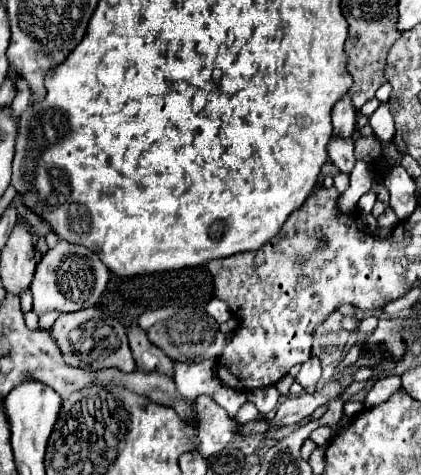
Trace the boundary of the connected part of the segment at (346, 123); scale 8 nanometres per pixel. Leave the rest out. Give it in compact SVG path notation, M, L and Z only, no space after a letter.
M347 92L343 98L339 98L339 102L331 110L333 134L337 134L341 138L351 138L351 132L355 130L355 116L357 116L357 112L351 104L351 94Z

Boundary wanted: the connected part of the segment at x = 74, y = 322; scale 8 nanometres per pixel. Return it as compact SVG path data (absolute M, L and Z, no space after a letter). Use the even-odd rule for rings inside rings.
M97 308L61 314L51 328L51 338L59 346L67 366L83 370L101 370L101 368L117 368L123 372L135 370L135 360L131 356L123 324L119 324L115 318L105 318ZM69 336L73 336L73 342L69 340Z

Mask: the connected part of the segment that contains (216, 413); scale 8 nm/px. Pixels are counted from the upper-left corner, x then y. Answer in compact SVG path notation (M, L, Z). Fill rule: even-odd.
M199 396L197 404L197 434L199 434L199 446L195 452L199 452L203 458L209 458L217 452L221 452L231 440L237 438L235 428L239 426L229 414L207 396Z

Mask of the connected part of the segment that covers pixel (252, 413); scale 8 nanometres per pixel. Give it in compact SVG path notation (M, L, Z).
M245 402L241 408L239 408L239 412L235 414L235 420L237 422L241 422L241 424L245 424L245 422L251 422L251 420L259 420L259 412L257 412L257 408L251 404L251 402Z

